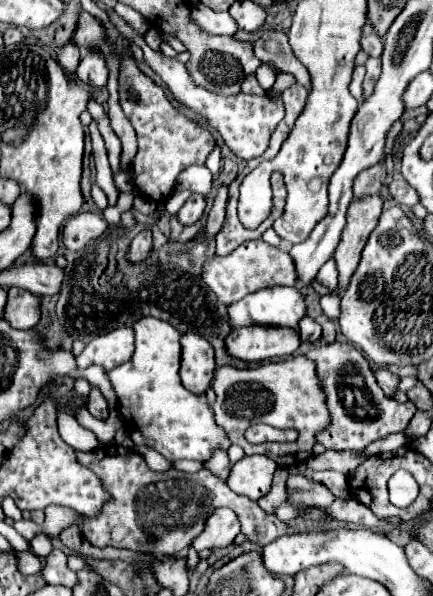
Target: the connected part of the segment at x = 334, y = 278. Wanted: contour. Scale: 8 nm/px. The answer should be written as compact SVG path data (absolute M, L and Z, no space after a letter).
M328 260L328 262L326 262L326 264L320 268L320 272L318 272L316 280L318 280L320 284L324 284L326 288L334 290L334 288L338 286L338 272L336 272L336 262L334 262L334 260Z

